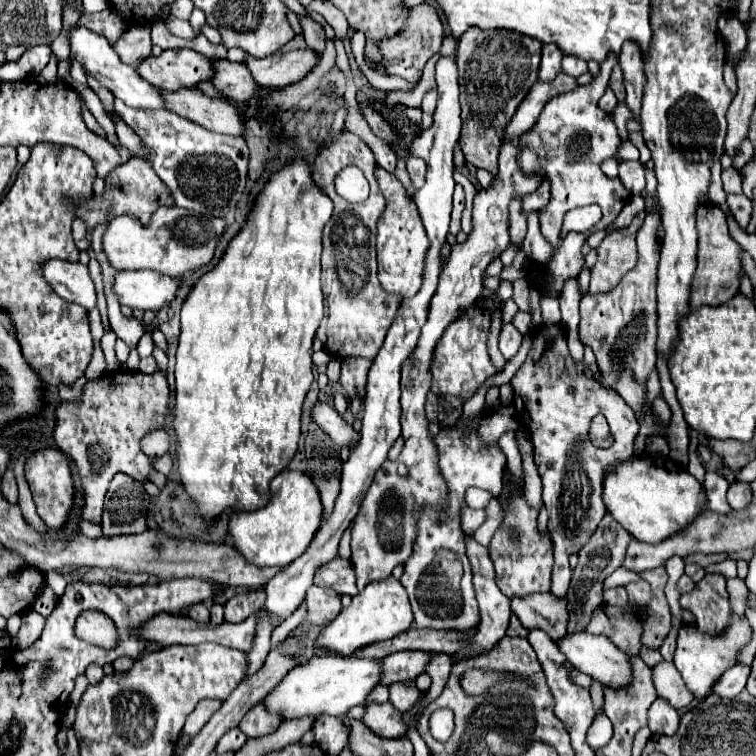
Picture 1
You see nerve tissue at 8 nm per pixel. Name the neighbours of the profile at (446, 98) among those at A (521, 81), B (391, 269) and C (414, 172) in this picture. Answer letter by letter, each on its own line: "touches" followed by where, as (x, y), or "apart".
A: touches (458, 97)
B: touches (421, 221)
C: touches (425, 172)

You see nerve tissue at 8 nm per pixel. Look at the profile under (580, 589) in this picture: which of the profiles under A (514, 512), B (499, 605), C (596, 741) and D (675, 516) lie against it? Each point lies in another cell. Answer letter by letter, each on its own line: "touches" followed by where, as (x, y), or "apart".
A: apart
B: apart
C: apart
D: touches (620, 525)

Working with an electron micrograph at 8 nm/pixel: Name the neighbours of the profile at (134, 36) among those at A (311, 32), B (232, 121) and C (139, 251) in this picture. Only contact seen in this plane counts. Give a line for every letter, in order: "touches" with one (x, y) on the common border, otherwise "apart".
A: apart
B: apart
C: apart

